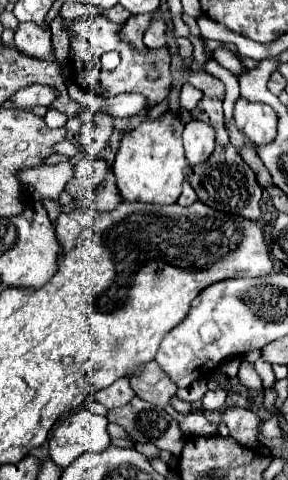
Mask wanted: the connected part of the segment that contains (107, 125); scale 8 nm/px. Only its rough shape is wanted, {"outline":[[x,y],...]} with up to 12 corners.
{"outline":[[97,111],[81,127],[79,147],[97,157],[113,135],[113,115]]}

